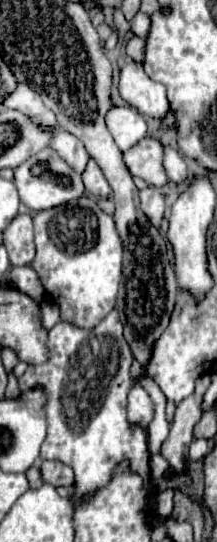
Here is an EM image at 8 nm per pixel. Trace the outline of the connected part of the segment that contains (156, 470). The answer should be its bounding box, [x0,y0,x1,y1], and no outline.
[151,455,169,479]

